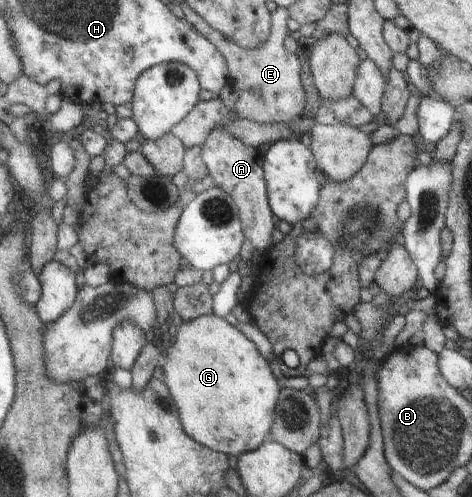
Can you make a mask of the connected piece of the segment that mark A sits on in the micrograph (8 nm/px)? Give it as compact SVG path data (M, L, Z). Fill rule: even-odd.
M220 126L214 127L201 147L202 159L208 174L235 204L237 217L242 221L242 228L245 231L245 239L249 239L254 248L261 252L268 250L271 247L271 234L277 227L277 218L269 206L264 177L264 159L267 148L245 146L239 139L223 131Z

